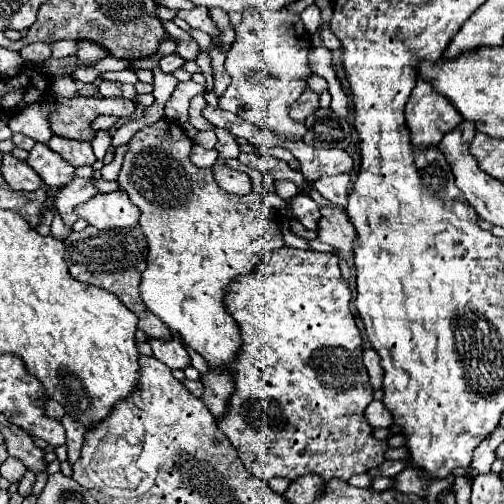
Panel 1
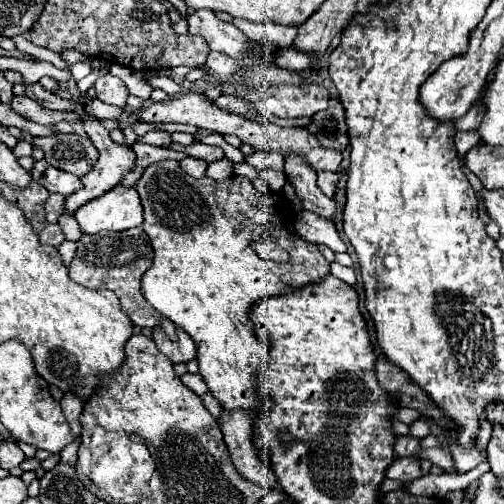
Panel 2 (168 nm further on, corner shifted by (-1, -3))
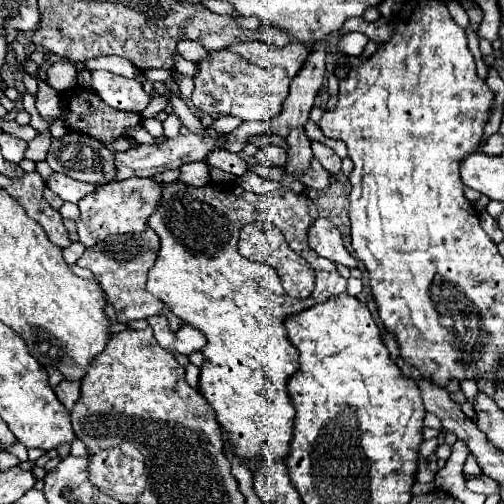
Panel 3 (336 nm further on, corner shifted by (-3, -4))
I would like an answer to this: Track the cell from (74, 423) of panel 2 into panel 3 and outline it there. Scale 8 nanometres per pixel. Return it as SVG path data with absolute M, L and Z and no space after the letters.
M63 379L63 381L55 387L55 395L57 395L57 399L67 407L67 411L73 409L75 401L79 399L79 391L81 391L81 383L79 383L79 381L67 381L67 379Z

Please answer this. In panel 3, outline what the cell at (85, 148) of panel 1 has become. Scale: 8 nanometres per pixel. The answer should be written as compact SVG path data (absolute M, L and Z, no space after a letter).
M67 133L63 139L55 139L47 153L47 163L57 173L63 173L63 175L69 175L71 179L93 183L93 185L105 185L115 179L115 151L107 149L101 141L91 139L87 135Z

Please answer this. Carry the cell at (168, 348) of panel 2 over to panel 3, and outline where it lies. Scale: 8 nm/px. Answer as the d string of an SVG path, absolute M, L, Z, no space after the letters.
M153 315L151 319L147 319L147 323L155 331L157 343L171 353L189 355L193 351L201 351L205 345L205 335L191 325L183 325L179 331L173 333L163 315Z

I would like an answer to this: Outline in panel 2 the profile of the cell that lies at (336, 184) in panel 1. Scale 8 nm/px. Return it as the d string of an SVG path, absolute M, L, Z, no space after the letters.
M317 172L317 186L319 186L319 188L323 190L323 194L327 194L329 198L335 196L337 182L339 182L339 174L335 174L335 172Z

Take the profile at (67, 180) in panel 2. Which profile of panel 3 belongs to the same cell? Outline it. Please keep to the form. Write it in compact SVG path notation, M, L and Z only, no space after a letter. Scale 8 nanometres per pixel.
M53 173L47 181L47 187L51 187L51 191L55 195L59 195L63 201L71 201L71 203L79 203L85 195L89 195L97 189L97 185L81 183L67 175L61 175L61 173Z

